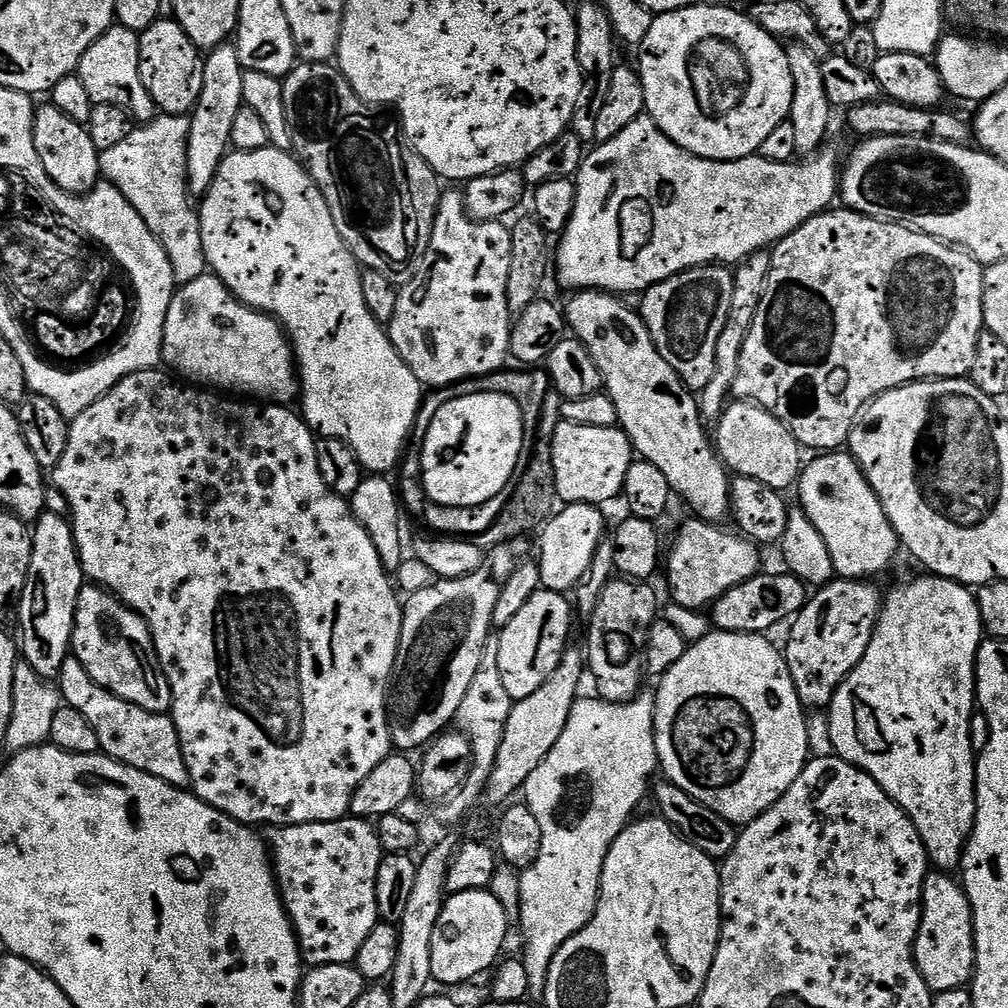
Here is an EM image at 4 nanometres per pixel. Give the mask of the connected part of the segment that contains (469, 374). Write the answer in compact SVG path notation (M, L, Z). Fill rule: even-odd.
M445 191L441 195L428 243L430 254L424 257L412 279L400 288L398 310L394 310L394 318L386 328L392 345L420 379L421 385L438 389L499 372L507 365L504 363L509 363L508 343L512 337L514 316L508 311L506 278L510 274L511 245L512 233L507 223L472 219L463 191Z

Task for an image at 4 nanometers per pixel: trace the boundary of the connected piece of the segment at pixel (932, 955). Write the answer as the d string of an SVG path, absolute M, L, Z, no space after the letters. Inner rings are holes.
M944 870L929 871L924 879L922 890L922 907L920 910L920 925L916 931L914 945L914 959L916 968L922 974L929 992L939 994L942 992L959 992L971 985L976 974L976 935L974 934L974 918L972 917L972 903L964 892L963 883L956 880L955 875Z

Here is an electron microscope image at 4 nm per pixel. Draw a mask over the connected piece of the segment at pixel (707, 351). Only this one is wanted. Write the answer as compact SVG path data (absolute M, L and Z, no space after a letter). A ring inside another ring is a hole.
M718 263L687 268L658 282L639 297L638 311L646 330L650 330L650 338L658 354L674 366L687 388L702 390L706 382L714 378L714 350L718 347L718 334L722 334L722 326L726 326L726 318L730 314L730 298L734 298L732 274L731 267Z

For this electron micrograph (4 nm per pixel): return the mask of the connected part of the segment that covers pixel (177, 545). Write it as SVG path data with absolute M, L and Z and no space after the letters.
M148 368L145 372L129 372L102 399L91 404L86 410L82 410L82 414L71 417L68 426L66 454L62 454L62 462L58 462L58 466L51 469L50 480L68 503L72 536L76 540L76 549L80 555L82 570L91 583L111 592L119 600L123 600L128 607L133 608L148 623L152 640L156 644L160 665L170 682L170 690L172 691L170 715L178 730L182 754L186 758L188 783L191 791L199 800L214 806L219 812L234 818L238 823L249 826L321 824L322 822L345 819L352 811L352 799L356 787L369 776L370 770L374 770L374 766L378 766L378 762L382 762L394 752L392 725L388 723L388 690L392 678L392 667L396 661L400 645L404 609L402 600L396 597L396 592L392 589L393 577L382 566L382 558L378 558L378 550L374 550L374 542L370 542L370 534L366 534L366 530L362 530L362 522L358 522L358 518L354 518L351 503L343 496L335 496L326 486L326 482L322 482L322 474L318 470L318 458L316 457L317 437L297 413L295 416L291 412L293 410L291 407L267 402L241 402L239 399L229 398L227 395L217 394L212 390L201 390L199 387L189 386L187 383L173 378L167 371L164 371L165 373L160 371L156 368Z

